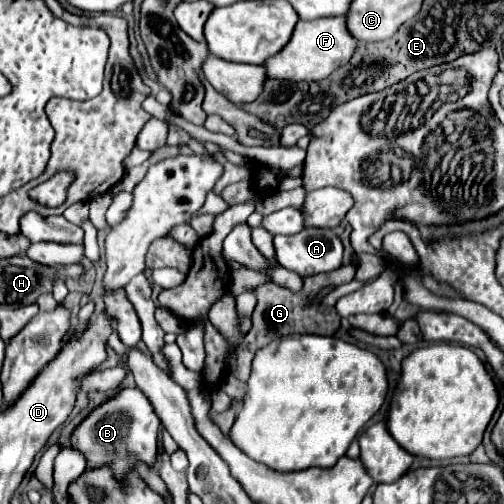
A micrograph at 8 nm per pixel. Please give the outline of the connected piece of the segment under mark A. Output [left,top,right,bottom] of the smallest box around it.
[274,227,344,277]

